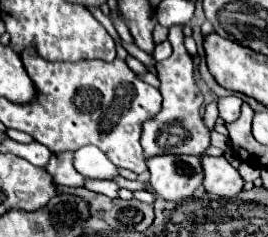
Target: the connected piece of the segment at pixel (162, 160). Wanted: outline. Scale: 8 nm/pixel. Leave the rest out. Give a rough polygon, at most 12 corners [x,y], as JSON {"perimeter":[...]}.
{"perimeter":[[199,157],[147,159],[153,191],[179,201],[203,183]]}

